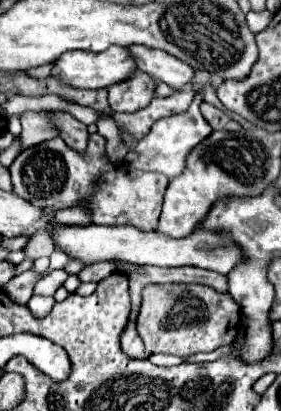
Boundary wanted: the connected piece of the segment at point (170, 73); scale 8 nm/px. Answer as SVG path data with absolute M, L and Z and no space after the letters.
M132 44L126 48L134 58L136 68L150 74L154 80L166 82L176 90L192 82L192 76L194 76L192 66L170 56L168 52L162 52L158 48L148 48L142 44Z

